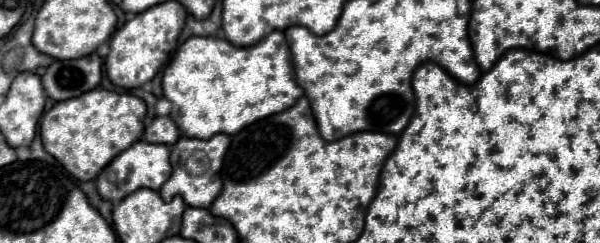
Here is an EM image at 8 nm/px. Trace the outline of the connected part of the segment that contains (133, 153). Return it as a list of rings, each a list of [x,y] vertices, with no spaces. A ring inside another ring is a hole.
[[[139,140],[131,148],[121,152],[115,160],[111,160],[111,164],[107,164],[107,168],[103,168],[103,172],[95,178],[95,186],[97,186],[97,192],[103,200],[117,204],[119,200],[123,200],[125,196],[129,196],[131,192],[135,192],[139,188],[159,190],[169,176],[171,176],[169,146],[149,144],[149,142]]]

